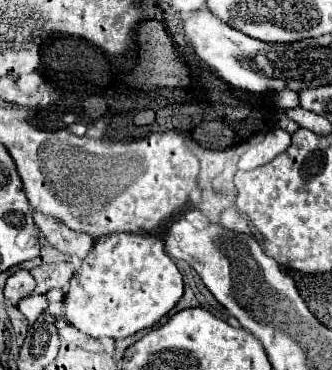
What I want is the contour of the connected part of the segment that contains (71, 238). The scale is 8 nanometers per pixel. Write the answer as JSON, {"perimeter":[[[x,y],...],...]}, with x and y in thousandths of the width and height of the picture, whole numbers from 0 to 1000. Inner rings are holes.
{"perimeter":[[[99,570],[99,592],[105,592],[111,614],[123,619],[123,630],[142,641],[142,651],[190,684],[238,689],[238,700],[256,700],[256,689],[274,678],[274,668],[286,657],[274,635],[220,624],[202,608],[190,608],[178,592],[160,592],[117,570]]]}

